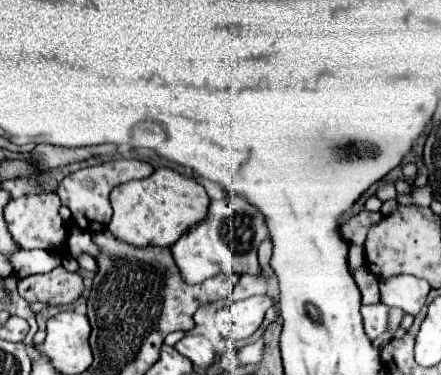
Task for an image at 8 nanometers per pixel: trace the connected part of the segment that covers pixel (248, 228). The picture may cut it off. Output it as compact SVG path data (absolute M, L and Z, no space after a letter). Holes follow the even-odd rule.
M226 195L222 201L212 201L208 215L196 227L186 231L174 245L172 257L180 269L182 281L188 285L202 283L220 273L236 273L236 275L258 275L258 247L266 239L266 225L256 207L246 203L238 195ZM230 205L238 205L232 209Z

